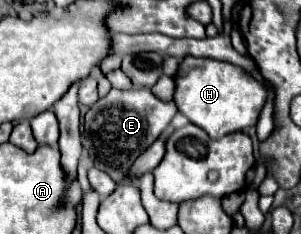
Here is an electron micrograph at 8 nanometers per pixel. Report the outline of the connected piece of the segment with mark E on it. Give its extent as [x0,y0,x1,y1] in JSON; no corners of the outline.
[84,88,178,184]

